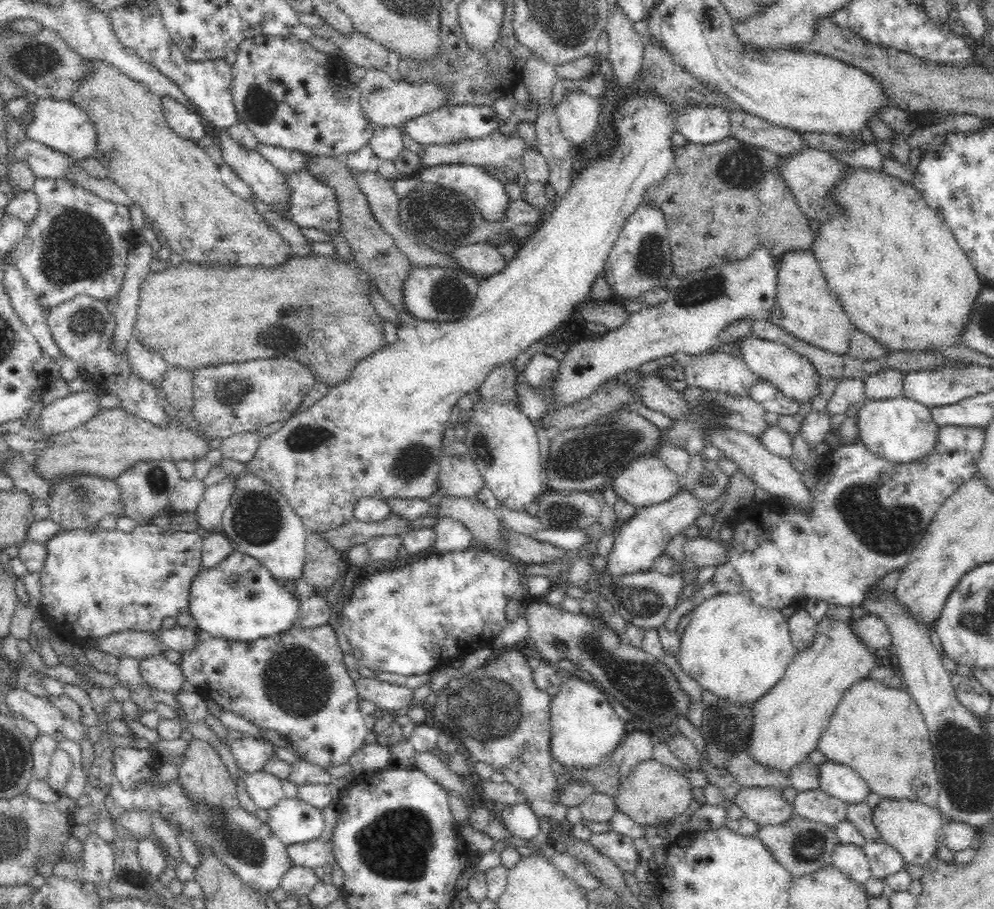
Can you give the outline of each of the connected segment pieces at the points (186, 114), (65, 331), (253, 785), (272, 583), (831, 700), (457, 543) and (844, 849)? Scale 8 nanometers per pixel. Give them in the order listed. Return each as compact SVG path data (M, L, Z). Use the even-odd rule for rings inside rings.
M169 96L161 97L161 107L171 131L181 138L198 143L206 134L201 117L189 106L176 102Z
M80 293L45 310L45 319L63 356L78 363L82 377L96 381L102 388L110 389L110 394L122 400L120 408L129 414L156 426L168 426L171 418L159 401L157 394L159 389L132 375L127 353L116 353L112 349L112 338L116 328L115 315L105 301Z
M264 769L251 772L245 778L246 790L258 809L270 810L284 798L282 785L284 781Z
M234 547L230 554L208 568L201 567L191 580L187 611L192 615L199 631L214 638L250 642L291 629L298 618L300 598L285 590L260 561Z
M823 617L817 623L814 642L797 652L780 682L752 704L753 720L745 751L759 766L788 778L794 767L805 763L808 754L818 749L822 732L843 694L879 666L873 651L862 644L851 622Z
M452 517L439 518L433 527L437 534L430 552L443 553L466 550L473 534L468 527Z
M839 843L832 852L832 862L842 875L857 884L866 883L872 876L868 858L861 847Z

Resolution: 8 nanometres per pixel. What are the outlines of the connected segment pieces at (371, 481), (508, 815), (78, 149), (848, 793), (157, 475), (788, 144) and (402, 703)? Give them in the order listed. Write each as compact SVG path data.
M652 91L645 93L638 92L630 98L626 98L614 108L614 128L616 128L616 146L614 150L610 150L610 154L606 154L604 158L596 158L592 162L588 162L586 168L582 168L578 172L578 176L571 180L569 191L556 203L552 204L548 214L543 220L534 227L532 235L525 239L515 257L507 265L496 274L485 277L478 284L478 292L470 310L454 322L436 322L425 321L416 318L404 311L397 311L399 325L396 325L396 342L394 344L387 344L383 348L373 352L371 356L363 359L352 370L350 376L342 384L329 387L328 393L321 400L306 408L304 412L293 415L288 421L283 423L283 426L278 431L262 437L255 449L254 456L250 462L246 463L243 473L236 476L228 476L224 480L220 480L217 484L204 489L202 498L194 512L195 522L198 530L202 533L209 533L218 529L223 510L230 504L232 494L237 490L238 480L242 475L253 475L255 479L259 479L262 483L268 484L280 493L287 503L294 509L302 519L307 532L310 531L329 531L343 524L349 523L354 519L354 507L357 502L364 498L375 499L422 499L428 500L435 495L439 488L439 473L440 463L443 455L443 447L445 444L445 430L448 428L448 420L453 407L457 402L465 397L467 394L475 392L480 384L486 380L487 375L490 374L500 364L506 361L516 359L518 355L527 350L535 342L539 342L547 335L552 334L564 322L565 317L568 316L576 306L582 301L589 300L589 292L592 283L597 276L603 274L604 264L606 258L610 254L616 239L618 238L620 230L624 226L626 219L635 211L638 206L645 202L644 194L650 186L657 186L661 180L671 171L671 167L675 162L675 154L672 144L672 136L677 133L677 115L682 110L692 110L694 106L709 106L704 101L670 101L668 98L661 97Z
M528 803L505 805L499 809L498 816L515 837L528 841L540 833L539 818Z
M38 98L32 122L26 128L26 137L78 161L91 157L97 150L97 128L88 113L72 100Z
M828 759L816 768L820 773L818 788L826 794L835 796L847 805L867 801L866 797L871 793L868 783L848 766Z
M171 460L136 461L131 468L114 479L119 489L119 500L123 504L123 515L140 525L162 516L166 508L169 508L169 490L176 488L181 479L178 464Z
M736 109L729 113L731 118L730 136L736 137L746 144L754 145L756 148L766 148L783 157L796 154L809 147L803 136L794 130L779 128L742 109Z
M354 674L354 686L358 696L375 704L379 711L396 714L419 704L413 699L413 689L379 681L377 678L366 678Z

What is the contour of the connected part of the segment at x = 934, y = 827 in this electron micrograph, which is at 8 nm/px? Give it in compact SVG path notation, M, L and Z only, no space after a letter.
M883 798L873 809L873 822L880 832L881 840L890 844L890 847L902 857L904 863L919 867L936 857L946 821L937 807L928 807L911 800Z

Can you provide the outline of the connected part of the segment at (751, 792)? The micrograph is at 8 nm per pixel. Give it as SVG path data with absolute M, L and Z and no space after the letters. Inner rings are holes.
M742 787L734 798L734 804L758 827L785 824L795 814L793 804L782 797L782 790L779 788Z

